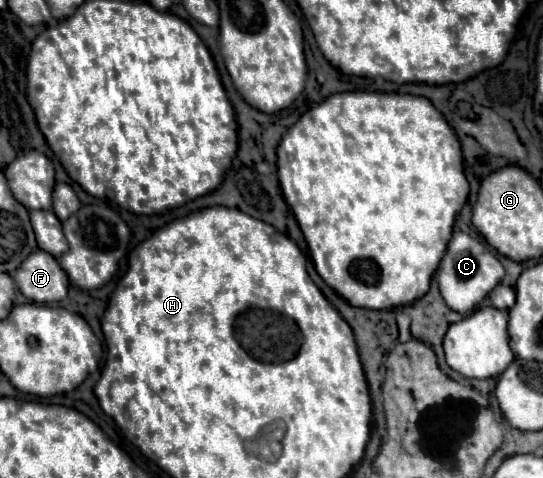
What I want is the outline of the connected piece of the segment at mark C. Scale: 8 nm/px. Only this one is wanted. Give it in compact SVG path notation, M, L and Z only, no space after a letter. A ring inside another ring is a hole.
M456 232L452 236L448 250L436 270L440 294L442 294L444 302L448 304L448 308L452 308L456 312L468 312L470 308L480 304L486 298L486 294L496 284L500 284L502 276L504 276L504 268L502 268L500 260L488 250L488 246L464 232Z

